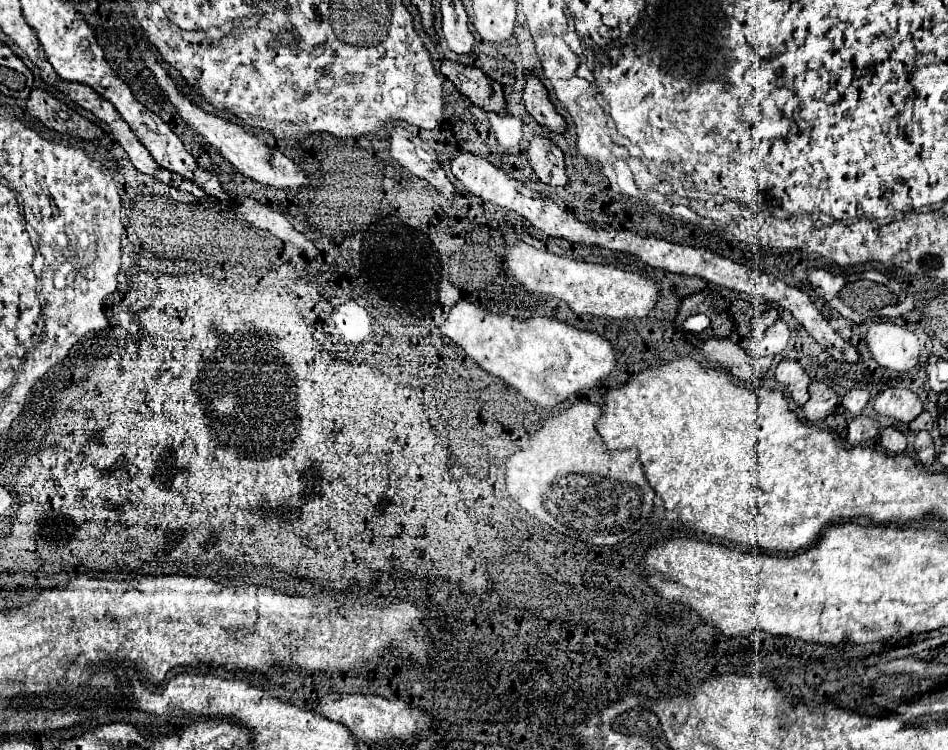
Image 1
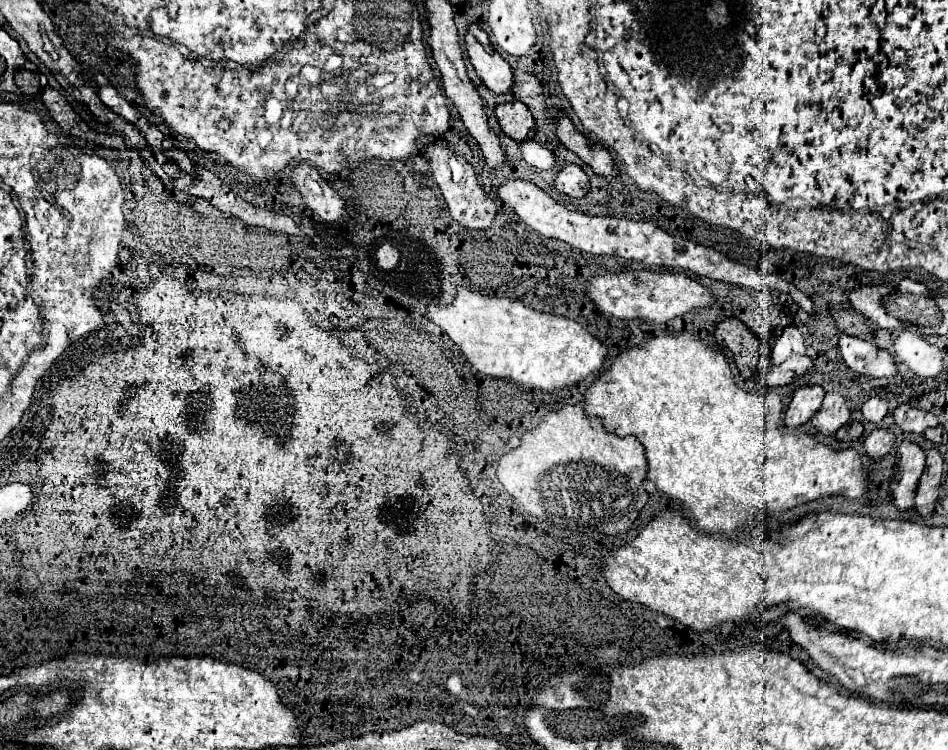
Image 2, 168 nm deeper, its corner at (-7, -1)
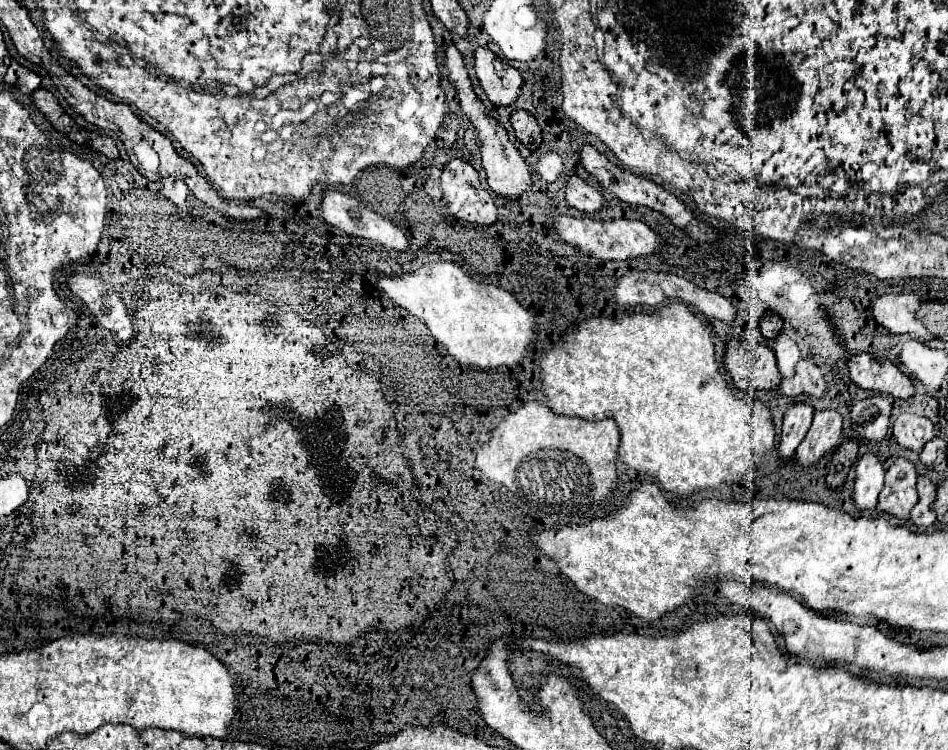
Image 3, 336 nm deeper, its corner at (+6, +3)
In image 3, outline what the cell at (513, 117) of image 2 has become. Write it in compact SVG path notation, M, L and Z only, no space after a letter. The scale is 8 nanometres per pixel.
M517 109L513 115L511 115L511 123L513 123L513 129L517 133L517 139L531 151L539 149L541 143L543 143L543 135L541 135L541 127L537 125L537 119L533 115L529 115L527 111L521 111Z

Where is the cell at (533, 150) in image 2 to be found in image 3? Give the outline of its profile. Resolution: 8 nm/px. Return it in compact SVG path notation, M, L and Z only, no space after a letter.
M545 153L545 155L539 157L539 161L535 165L535 171L545 181L557 181L565 173L563 159L559 155L555 155L555 153Z

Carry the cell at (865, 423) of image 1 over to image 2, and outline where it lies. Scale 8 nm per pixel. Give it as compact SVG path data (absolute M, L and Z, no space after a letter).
M874 429L864 437L864 449L872 459L880 459L886 453L894 451L896 437L890 429Z

